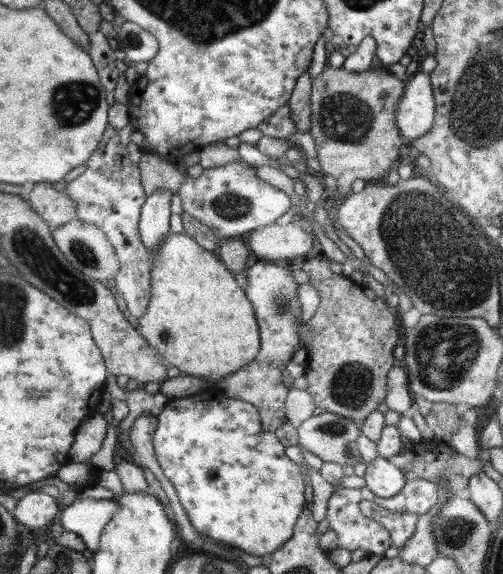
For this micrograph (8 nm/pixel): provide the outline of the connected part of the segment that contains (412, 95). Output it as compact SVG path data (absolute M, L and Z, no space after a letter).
M419 69L407 79L397 105L396 125L404 141L411 144L431 130L435 107L430 76Z

